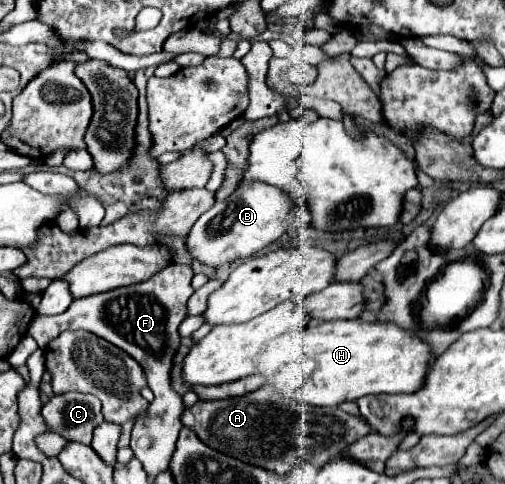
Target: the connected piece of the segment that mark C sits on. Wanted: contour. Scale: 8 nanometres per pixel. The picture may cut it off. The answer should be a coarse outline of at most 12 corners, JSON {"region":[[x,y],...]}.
{"region":[[53,394],[41,414],[57,434],[91,444],[99,398]]}

